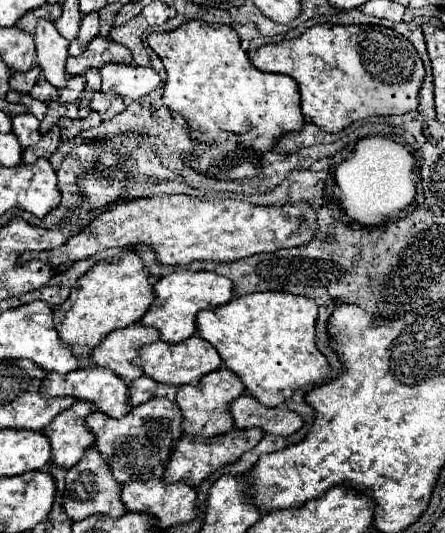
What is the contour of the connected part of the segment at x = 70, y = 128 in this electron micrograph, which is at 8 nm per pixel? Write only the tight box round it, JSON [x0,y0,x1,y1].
[59,112,101,140]

